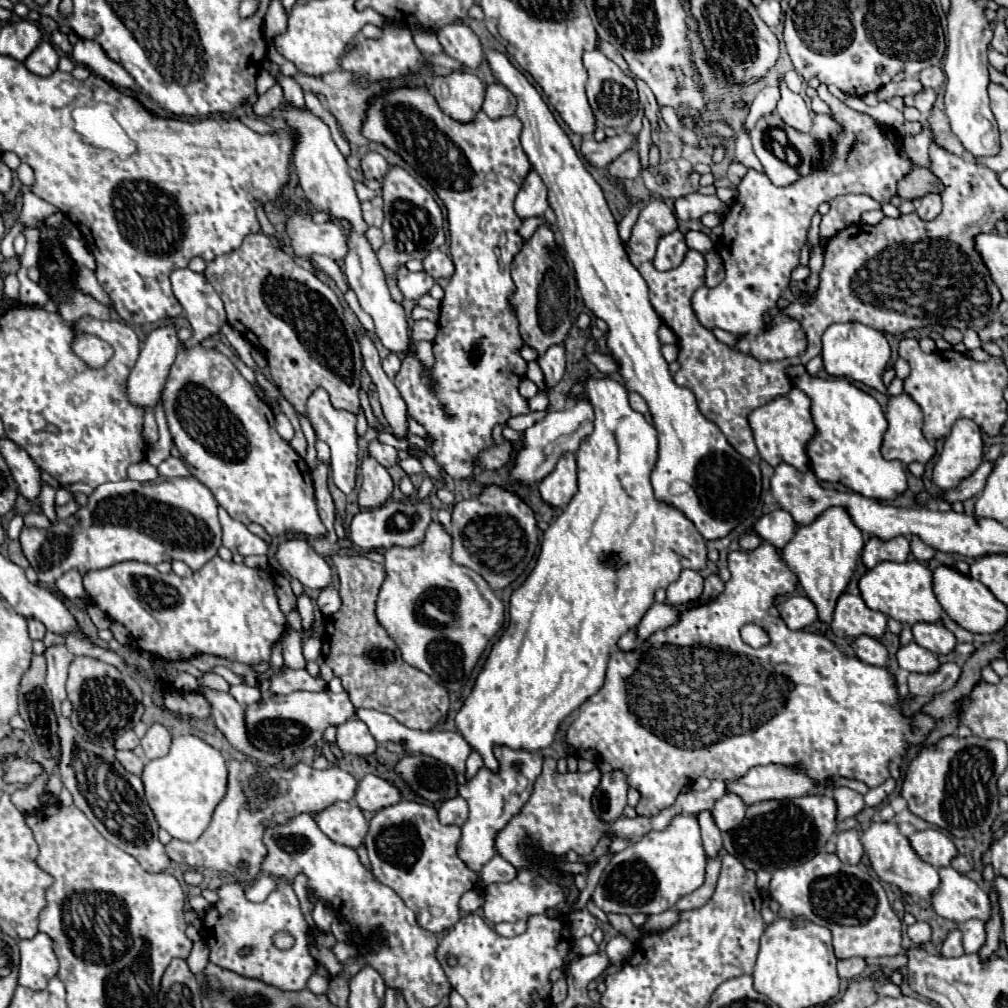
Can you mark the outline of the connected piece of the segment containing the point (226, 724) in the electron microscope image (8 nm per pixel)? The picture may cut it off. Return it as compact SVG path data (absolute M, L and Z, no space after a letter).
M200 689L200 693L208 699L212 707L212 719L216 727L226 735L226 739L236 749L258 759L262 765L280 763L278 755L264 755L264 751L256 751L256 747L248 743L248 737L244 735L244 707L230 693L222 693L214 689Z

